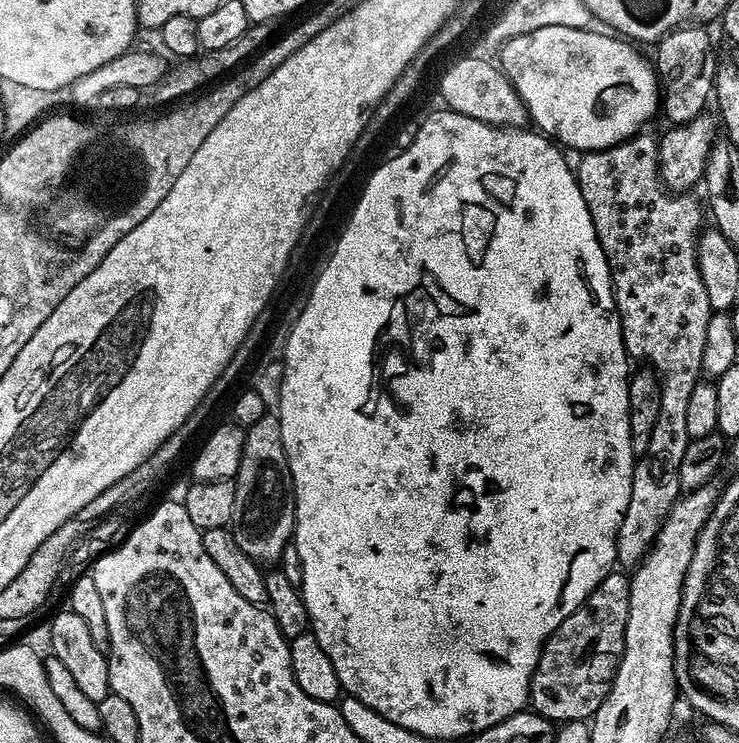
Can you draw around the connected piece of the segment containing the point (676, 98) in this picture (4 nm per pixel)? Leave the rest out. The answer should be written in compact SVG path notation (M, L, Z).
M681 26L672 32L667 32L655 45L656 60L654 56L654 67L662 85L662 116L664 112L669 125L685 124L694 118L698 118L707 109L704 107L710 104L713 99L718 59L716 60L716 52L712 49L712 40L704 28L707 27Z

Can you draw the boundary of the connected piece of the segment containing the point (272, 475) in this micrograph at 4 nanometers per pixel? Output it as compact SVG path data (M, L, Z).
M266 414L246 429L242 462L234 483L234 514L230 525L234 542L238 542L244 553L257 564L275 565L286 546L293 543L296 530L296 495L292 489L286 450L282 446L279 415Z

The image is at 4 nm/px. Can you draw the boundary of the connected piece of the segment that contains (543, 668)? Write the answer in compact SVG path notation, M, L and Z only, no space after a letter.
M613 570L598 582L586 602L550 634L530 682L528 703L531 711L553 722L591 721L610 690L624 653L628 582L629 577L623 571Z

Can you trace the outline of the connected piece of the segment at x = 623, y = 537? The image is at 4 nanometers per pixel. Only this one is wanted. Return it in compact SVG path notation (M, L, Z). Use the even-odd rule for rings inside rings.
M644 135L632 136L629 140L615 144L613 148L583 153L579 157L580 165L577 163L574 168L576 180L582 190L582 198L586 198L586 206L590 210L590 218L594 222L594 230L598 234L598 242L602 246L602 254L606 254L606 262L612 275L612 293L616 299L616 312L620 315L624 348L633 361L645 360L648 363L645 365L656 373L660 382L658 422L654 422L654 434L650 434L650 446L646 446L643 456L636 461L636 469L632 475L632 485L630 486L630 502L626 506L622 526L618 526L618 534L616 535L616 559L619 567L624 570L635 570L644 561L646 554L652 549L652 543L656 541L662 522L668 517L670 510L682 495L682 489L678 482L678 470L682 466L682 454L686 454L686 446L690 439L686 430L686 409L690 407L690 394L694 391L694 386L701 383L702 380L700 367L702 366L702 350L706 346L706 326L710 326L710 318L714 315L710 306L710 298L706 298L706 286L702 286L702 274L698 270L698 254L696 253L696 242L700 239L702 225L705 223L703 220L706 220L705 209L702 207L701 201L699 204L692 194L677 194L666 187L660 175L660 145L657 137Z

